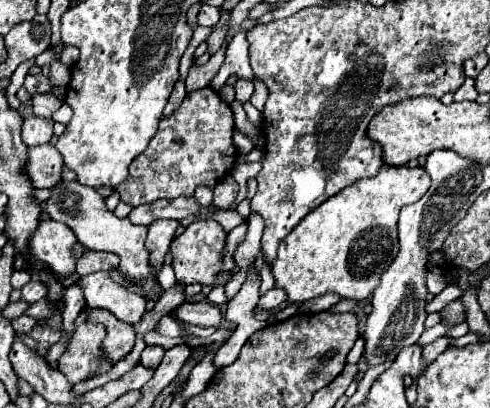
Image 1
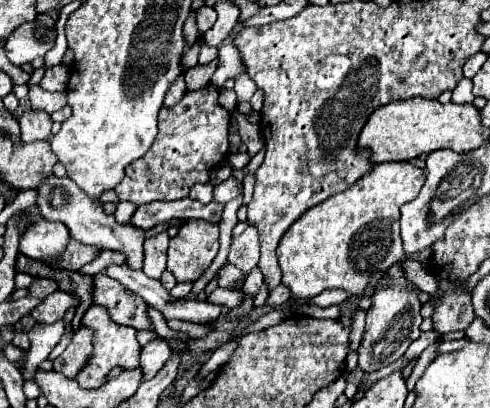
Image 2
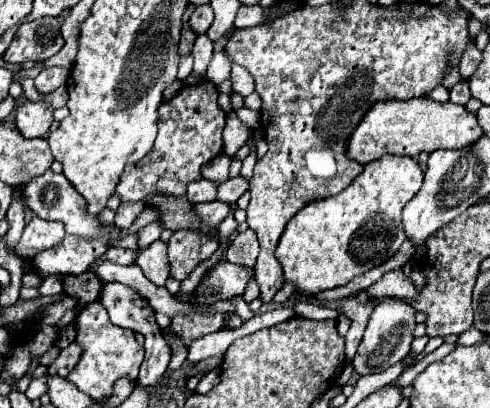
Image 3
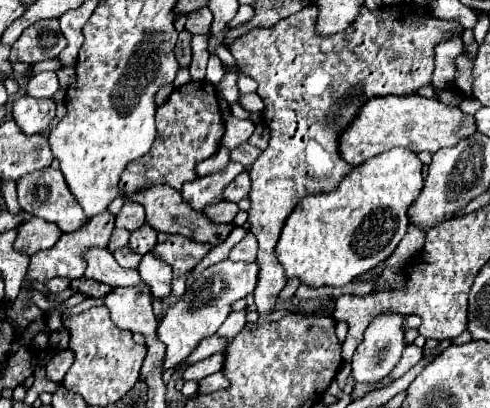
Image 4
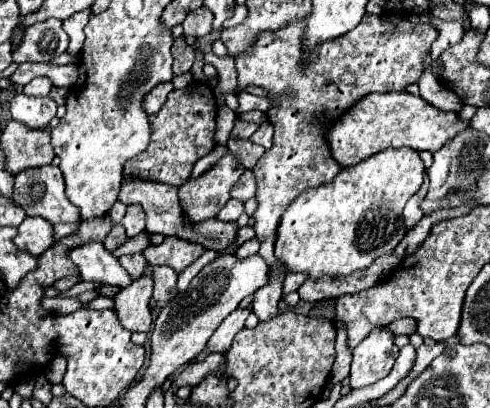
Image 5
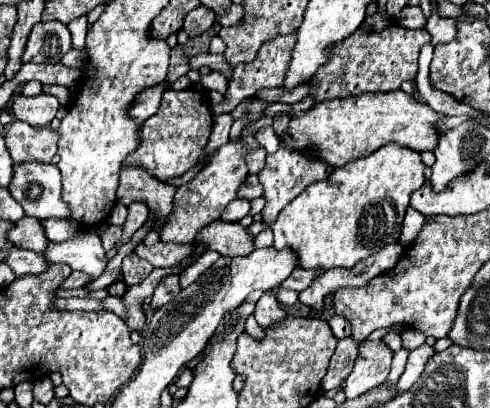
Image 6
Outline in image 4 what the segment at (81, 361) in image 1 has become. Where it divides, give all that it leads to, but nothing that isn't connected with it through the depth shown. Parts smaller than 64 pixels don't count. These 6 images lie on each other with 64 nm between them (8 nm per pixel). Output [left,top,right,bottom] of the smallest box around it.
[46,350,74,382]

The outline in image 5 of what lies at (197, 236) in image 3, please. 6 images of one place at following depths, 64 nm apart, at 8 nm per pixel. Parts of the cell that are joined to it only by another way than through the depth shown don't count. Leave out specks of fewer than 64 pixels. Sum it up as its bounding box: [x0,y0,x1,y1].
[144,236,206,274]

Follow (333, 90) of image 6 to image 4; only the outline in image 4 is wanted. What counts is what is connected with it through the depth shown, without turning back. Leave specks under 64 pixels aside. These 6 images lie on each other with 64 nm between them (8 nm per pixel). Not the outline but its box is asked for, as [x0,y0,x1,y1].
[228,2,464,314]

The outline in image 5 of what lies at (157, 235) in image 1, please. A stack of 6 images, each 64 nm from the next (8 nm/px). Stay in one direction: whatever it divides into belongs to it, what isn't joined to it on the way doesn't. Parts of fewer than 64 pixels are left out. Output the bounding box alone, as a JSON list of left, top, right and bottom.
[144,266,178,304]

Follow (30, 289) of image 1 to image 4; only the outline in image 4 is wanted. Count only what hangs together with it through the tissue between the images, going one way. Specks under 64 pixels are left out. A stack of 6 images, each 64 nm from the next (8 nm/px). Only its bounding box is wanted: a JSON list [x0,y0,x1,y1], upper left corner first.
[46,278,70,294]

